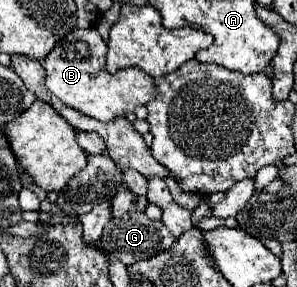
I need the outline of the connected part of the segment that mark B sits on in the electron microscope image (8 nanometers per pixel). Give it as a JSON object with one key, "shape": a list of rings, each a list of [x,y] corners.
{"shape":[[[95,28],[75,30],[73,42],[59,42],[55,50],[43,60],[43,68],[47,72],[45,84],[47,88],[67,106],[95,118],[101,122],[117,120],[127,112],[135,112],[139,106],[147,106],[157,96],[155,80],[136,67],[128,67],[117,71],[117,74],[107,72],[105,56],[107,56],[107,42],[99,36]]]}

